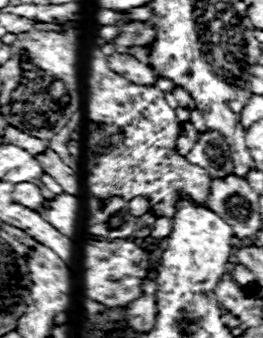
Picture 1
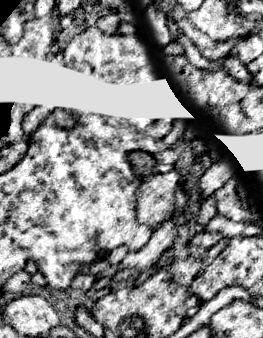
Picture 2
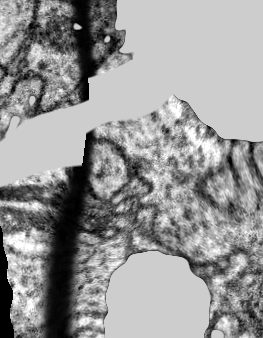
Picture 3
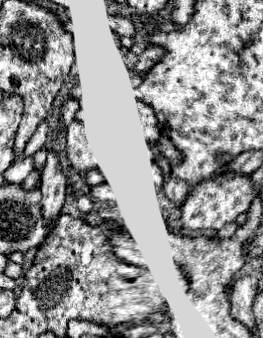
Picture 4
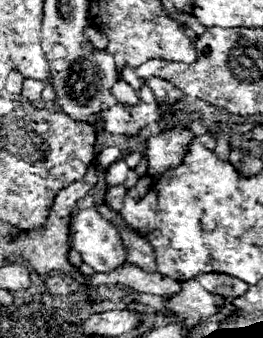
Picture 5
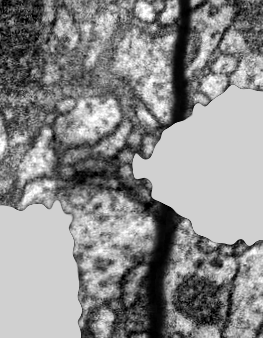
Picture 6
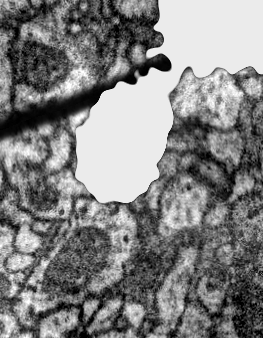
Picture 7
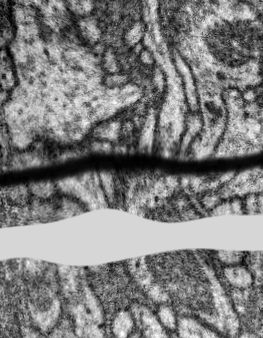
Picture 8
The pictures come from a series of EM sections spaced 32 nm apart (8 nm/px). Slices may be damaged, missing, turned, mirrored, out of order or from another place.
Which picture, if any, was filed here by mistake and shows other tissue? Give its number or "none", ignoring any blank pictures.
1

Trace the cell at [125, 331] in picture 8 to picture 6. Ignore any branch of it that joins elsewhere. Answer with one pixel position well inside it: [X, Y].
[144, 12]

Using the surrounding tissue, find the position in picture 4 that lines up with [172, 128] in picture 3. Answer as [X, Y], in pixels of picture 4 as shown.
[206, 94]

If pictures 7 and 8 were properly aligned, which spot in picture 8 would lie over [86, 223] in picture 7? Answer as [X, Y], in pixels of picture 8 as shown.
[165, 205]

